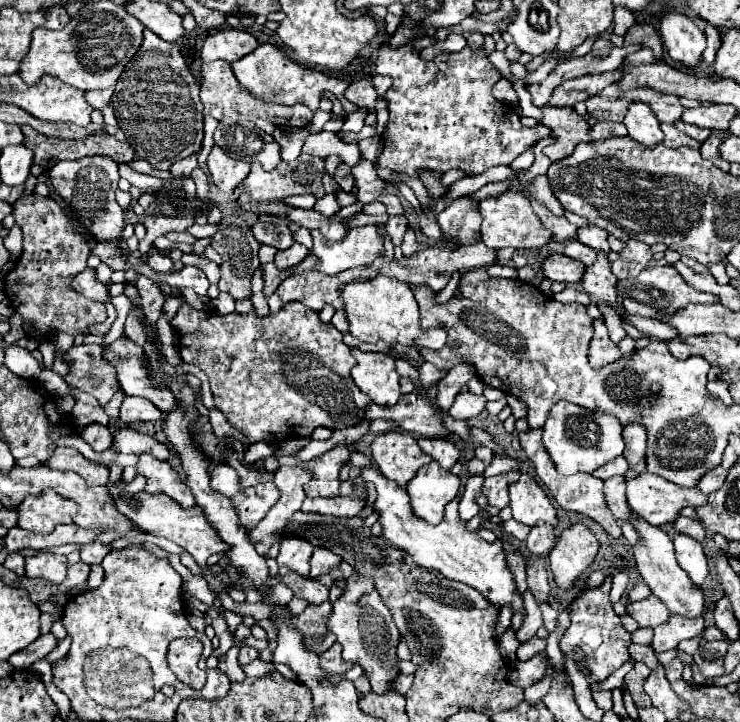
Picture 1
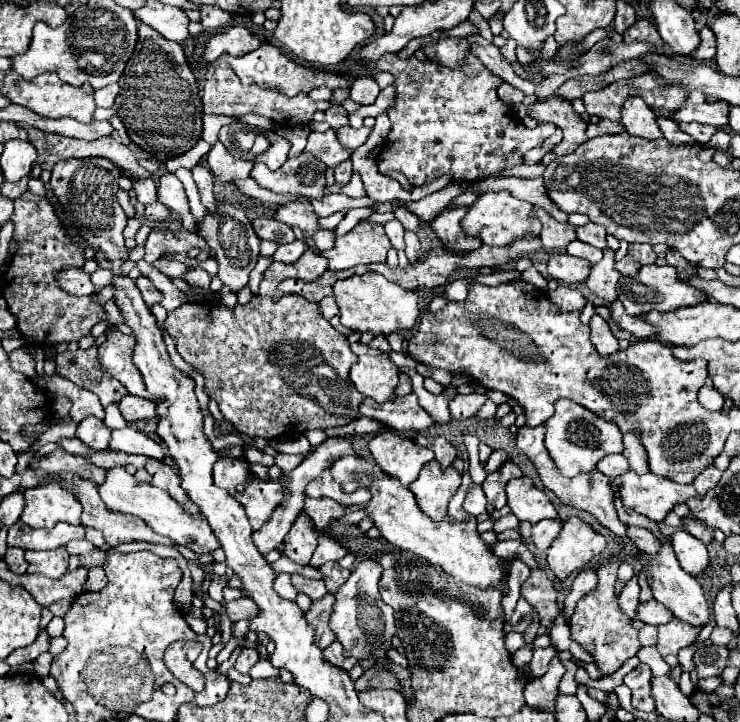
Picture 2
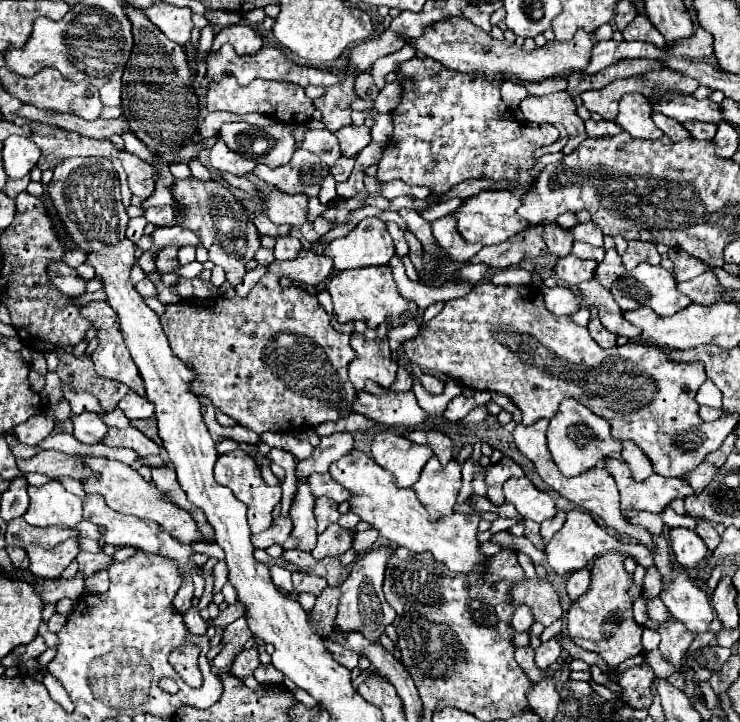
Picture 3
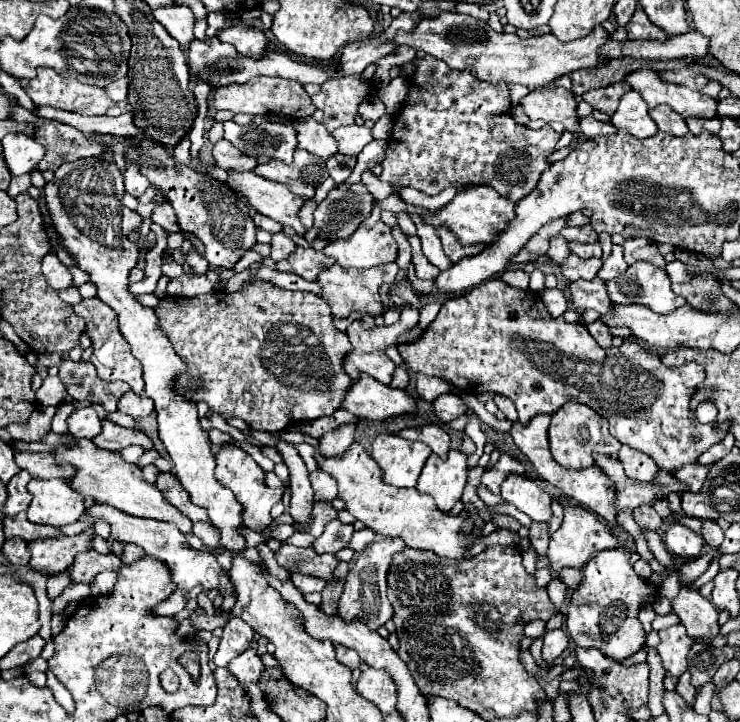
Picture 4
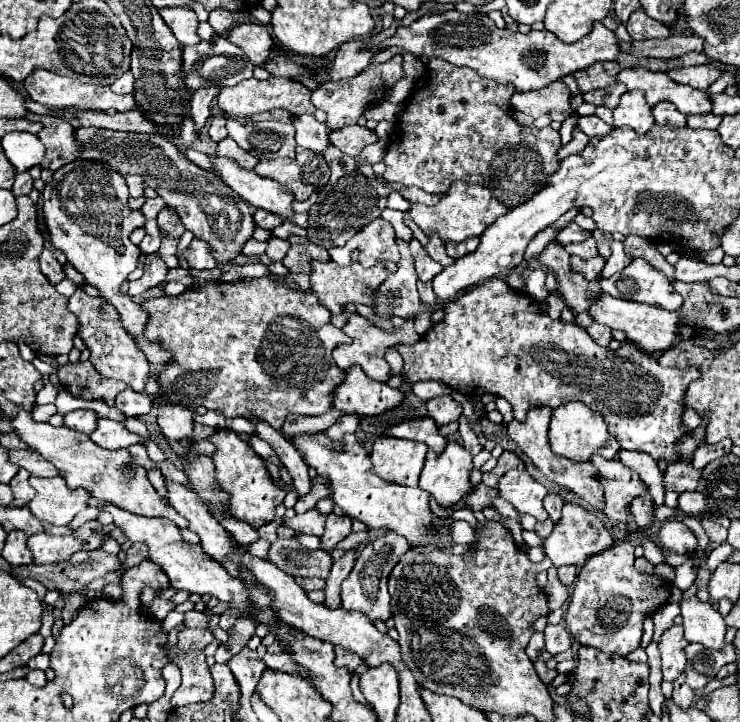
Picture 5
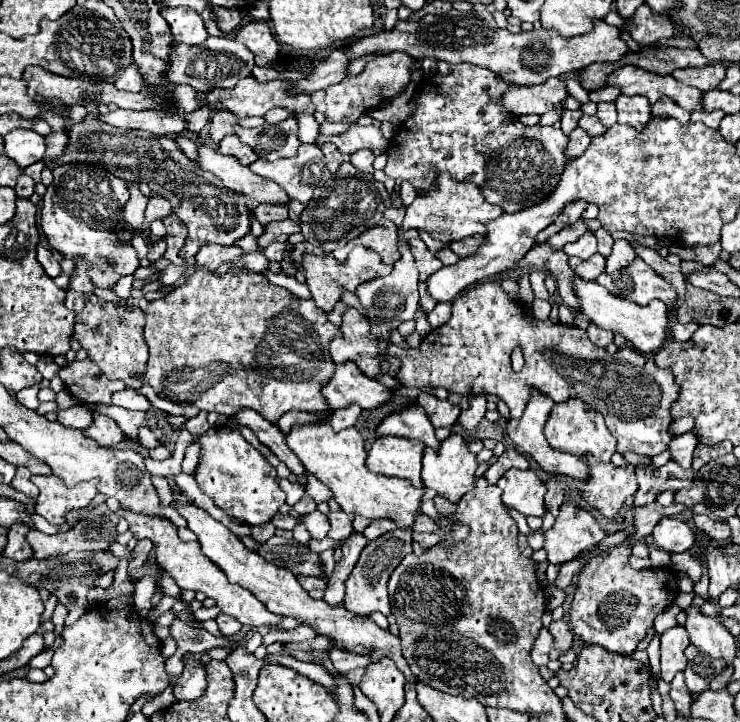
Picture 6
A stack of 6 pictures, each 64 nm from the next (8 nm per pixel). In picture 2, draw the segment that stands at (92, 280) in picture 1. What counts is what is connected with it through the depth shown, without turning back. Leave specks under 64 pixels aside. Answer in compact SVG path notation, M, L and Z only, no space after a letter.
M82 268L58 270L56 278L58 278L58 284L62 286L62 290L66 290L72 296L92 296L96 292L90 282L90 274L82 272Z

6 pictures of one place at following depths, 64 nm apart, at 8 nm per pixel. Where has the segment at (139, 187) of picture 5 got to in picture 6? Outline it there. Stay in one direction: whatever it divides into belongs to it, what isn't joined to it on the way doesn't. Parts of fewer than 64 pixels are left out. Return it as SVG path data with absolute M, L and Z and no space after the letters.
M128 184L128 190L130 190L130 200L124 206L124 220L134 228L140 228L144 224L144 210L148 198L138 190L136 184Z

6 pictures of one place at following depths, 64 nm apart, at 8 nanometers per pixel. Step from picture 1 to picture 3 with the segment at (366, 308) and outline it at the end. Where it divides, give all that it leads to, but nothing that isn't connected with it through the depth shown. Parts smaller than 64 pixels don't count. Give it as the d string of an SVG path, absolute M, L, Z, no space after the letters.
M372 266L372 268L358 268L358 270L336 270L332 274L328 294L334 302L334 314L338 322L348 320L366 320L370 328L386 322L388 318L398 320L406 310L416 312L416 304L402 298L396 290L396 282L392 278L392 268L386 266Z

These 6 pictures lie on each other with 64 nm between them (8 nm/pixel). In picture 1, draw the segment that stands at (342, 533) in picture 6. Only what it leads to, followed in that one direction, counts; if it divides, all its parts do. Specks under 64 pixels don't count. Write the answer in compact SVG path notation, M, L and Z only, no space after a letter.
M318 546L310 558L310 578L328 574L328 570L338 566L340 560L342 558L338 558L338 554L330 554L330 550L322 550L322 546Z

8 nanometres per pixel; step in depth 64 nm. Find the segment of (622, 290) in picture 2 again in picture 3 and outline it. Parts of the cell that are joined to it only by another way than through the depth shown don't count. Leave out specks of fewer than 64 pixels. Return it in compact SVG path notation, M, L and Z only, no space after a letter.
M638 264L634 270L622 274L622 278L618 278L618 282L614 282L610 292L622 310L634 310L638 306L648 306L658 316L672 316L676 310L682 310L692 302L688 296L684 296L676 290L676 282L666 268L652 266L652 264Z

